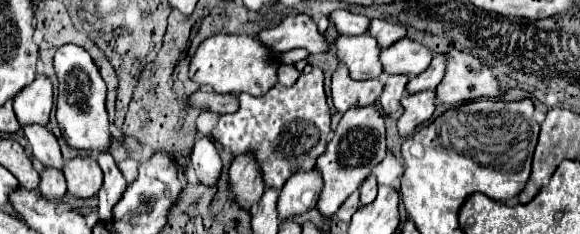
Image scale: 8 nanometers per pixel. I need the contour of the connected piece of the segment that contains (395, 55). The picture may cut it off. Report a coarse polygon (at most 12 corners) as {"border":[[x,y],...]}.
{"border":[[408,38],[380,52],[384,74],[416,76],[432,52]]}

